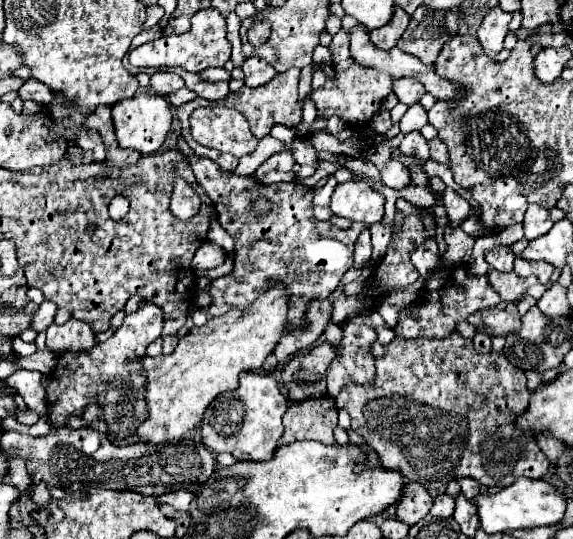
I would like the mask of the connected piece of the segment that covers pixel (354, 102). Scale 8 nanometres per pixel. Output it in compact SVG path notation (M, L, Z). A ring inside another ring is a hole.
M340 30L332 44L330 52L336 66L336 80L328 80L324 88L312 92L312 100L318 108L318 116L338 116L348 124L368 124L370 118L380 110L386 96L392 92L392 76L388 72L372 70L354 62L350 54L350 32Z

